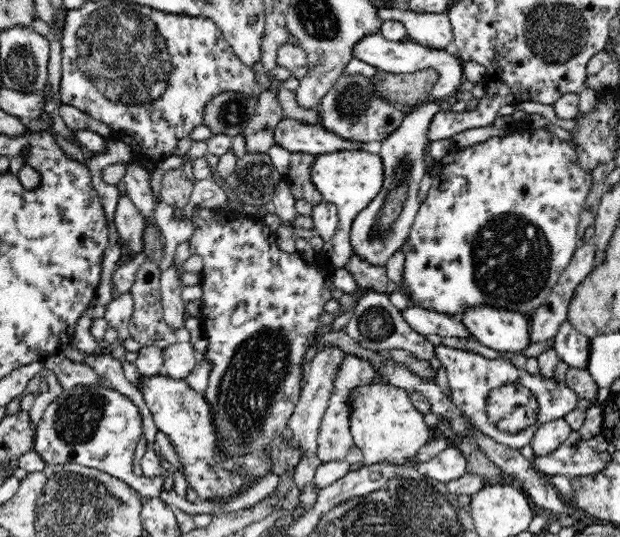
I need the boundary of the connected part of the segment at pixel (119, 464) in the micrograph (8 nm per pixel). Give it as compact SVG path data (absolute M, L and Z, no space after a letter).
M103 383L92 387L80 385L76 389L64 390L58 399L46 407L42 419L37 423L32 448L47 464L55 466L76 462L84 467L96 468L127 482L145 498L159 498L168 485L163 474L146 477L137 476L132 471L134 451L142 435L142 415L130 398Z

